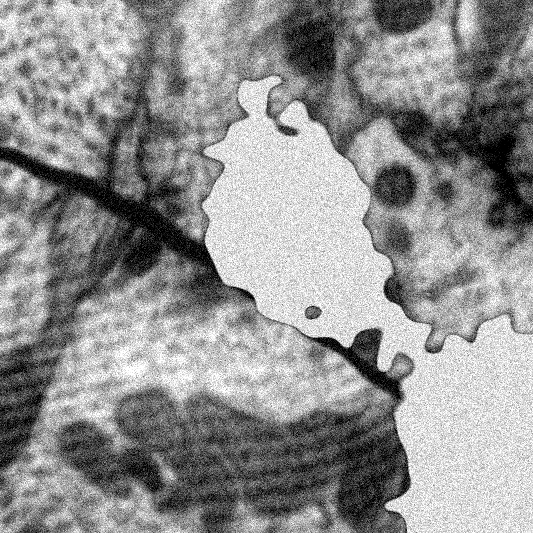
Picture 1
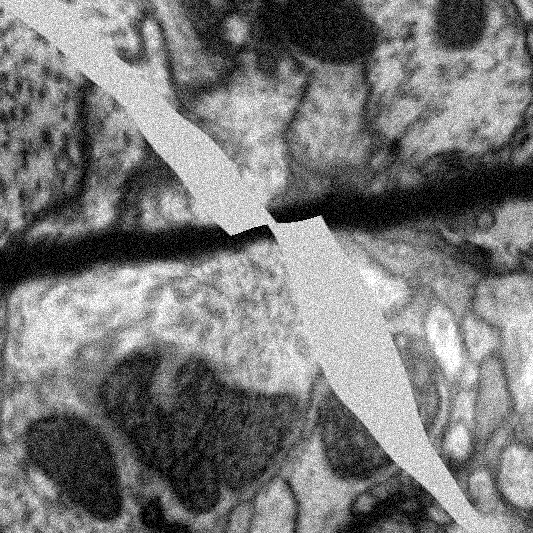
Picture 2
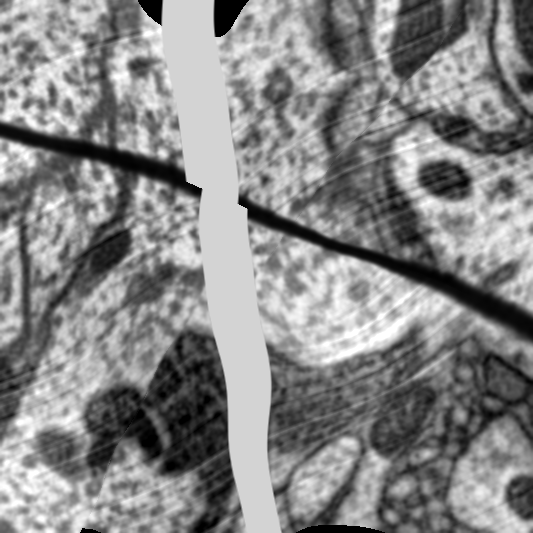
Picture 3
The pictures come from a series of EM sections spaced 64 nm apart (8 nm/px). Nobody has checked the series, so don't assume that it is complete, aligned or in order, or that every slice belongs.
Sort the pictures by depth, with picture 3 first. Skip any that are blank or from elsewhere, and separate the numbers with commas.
3, 1, 2

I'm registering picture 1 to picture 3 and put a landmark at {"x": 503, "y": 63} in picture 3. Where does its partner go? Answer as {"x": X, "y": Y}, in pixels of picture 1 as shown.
{"x": 464, "y": 51}

